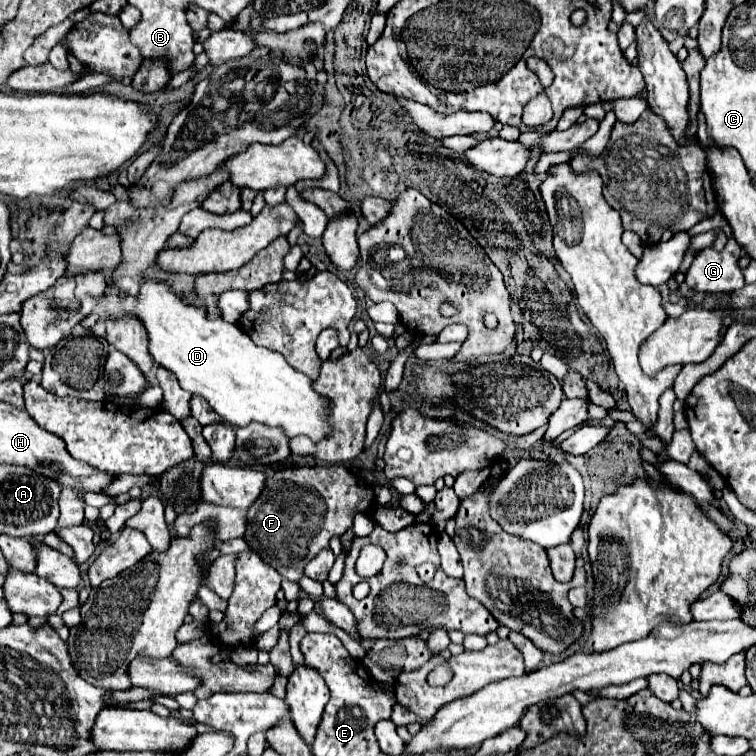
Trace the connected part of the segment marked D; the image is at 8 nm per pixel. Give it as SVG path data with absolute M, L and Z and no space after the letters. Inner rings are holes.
M149 279L143 281L137 297L125 299L119 299L117 289L109 285L103 299L99 299L99 311L103 319L135 313L145 323L155 363L173 371L185 391L205 397L233 427L245 427L255 421L283 429L287 439L307 435L313 443L333 433L329 423L331 399L319 395L305 373L293 369L281 353L257 347L235 323L225 323L223 319L209 321L203 307L185 305L167 285Z

